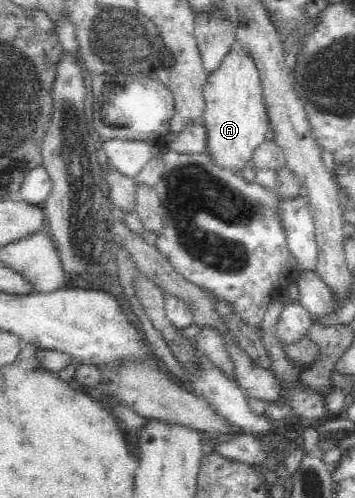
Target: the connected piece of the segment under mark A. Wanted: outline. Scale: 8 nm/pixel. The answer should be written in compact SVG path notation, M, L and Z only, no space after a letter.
M243 49L229 51L214 69L207 74L203 87L205 110L202 115L208 134L208 147L218 164L236 168L242 172L246 161L252 159L253 151L260 143L269 140L269 117L264 101L262 76L254 56Z

